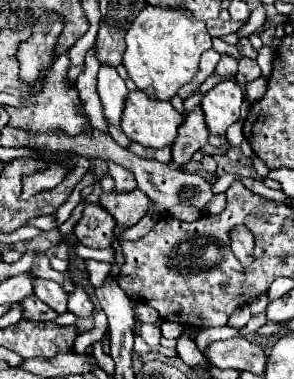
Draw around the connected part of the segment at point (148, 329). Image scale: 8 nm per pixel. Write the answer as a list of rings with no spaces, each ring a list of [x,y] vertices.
[[[144,323],[139,330],[140,336],[143,340],[152,348],[159,349],[161,344],[159,343],[162,338],[161,329],[156,328],[153,324]]]

